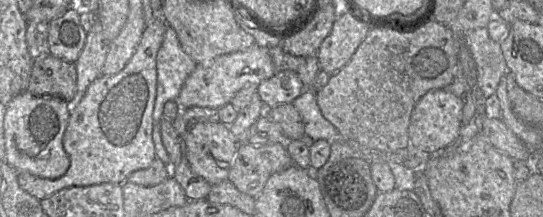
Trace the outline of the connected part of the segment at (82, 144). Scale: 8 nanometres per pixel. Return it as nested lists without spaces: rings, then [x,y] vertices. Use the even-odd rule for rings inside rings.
[[[147,23],[144,27],[144,32],[142,34],[139,45],[136,48],[131,59],[125,65],[125,67],[117,74],[112,76],[100,76],[90,83],[82,99],[78,105],[70,112],[68,125],[63,135],[62,144],[66,154],[70,160],[70,166],[67,172],[60,178],[57,179],[43,179],[34,175],[31,175],[26,172],[18,172],[18,183],[20,187],[25,190],[30,195],[37,198],[39,201],[43,200],[46,197],[53,195],[54,193],[69,187],[85,187],[91,185],[98,185],[102,183],[113,183],[113,184],[123,184],[127,182],[128,176],[142,168],[147,167],[147,165],[153,160],[152,157],[152,146],[151,146],[151,115],[155,102],[156,94],[156,80],[155,80],[155,60],[157,52],[157,31],[150,31],[147,33]]]

